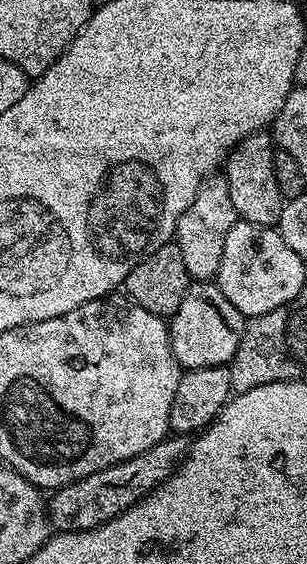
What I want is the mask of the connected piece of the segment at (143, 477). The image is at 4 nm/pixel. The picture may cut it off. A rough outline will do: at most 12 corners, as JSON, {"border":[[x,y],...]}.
{"border":[[175,434],[46,501],[55,532],[109,522],[186,456]]}

